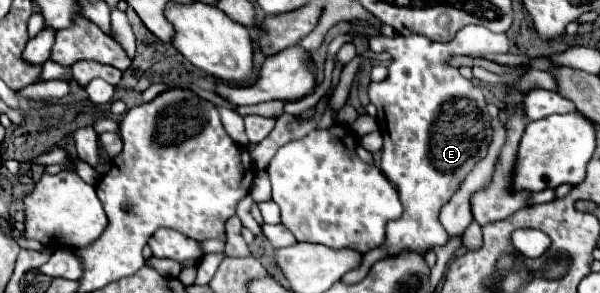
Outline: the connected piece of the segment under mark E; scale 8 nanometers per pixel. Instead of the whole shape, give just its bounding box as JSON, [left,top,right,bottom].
[369,25,509,255]

